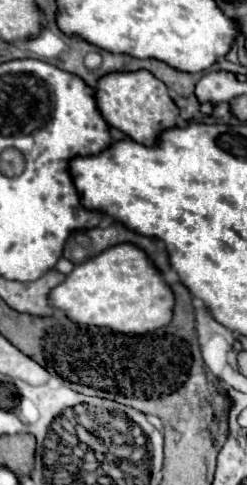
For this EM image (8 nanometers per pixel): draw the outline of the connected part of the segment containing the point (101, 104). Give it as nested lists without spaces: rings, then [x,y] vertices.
[[[145,69],[103,75],[95,87],[95,101],[97,101],[99,113],[111,127],[123,131],[133,141],[145,143],[145,145],[155,143],[161,131],[175,127],[175,119],[179,115],[179,109],[171,101],[165,83],[161,83]]]

